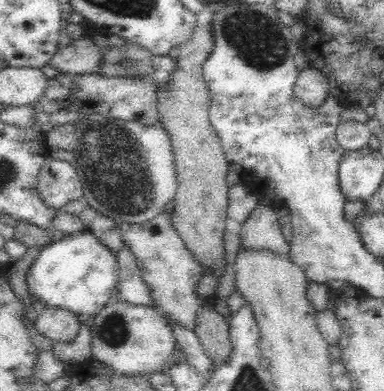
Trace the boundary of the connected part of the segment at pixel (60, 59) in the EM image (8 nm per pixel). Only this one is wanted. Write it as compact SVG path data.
M88 36L74 40L64 49L59 49L46 63L64 73L94 74L100 65L98 61L102 54L103 49L96 47Z

